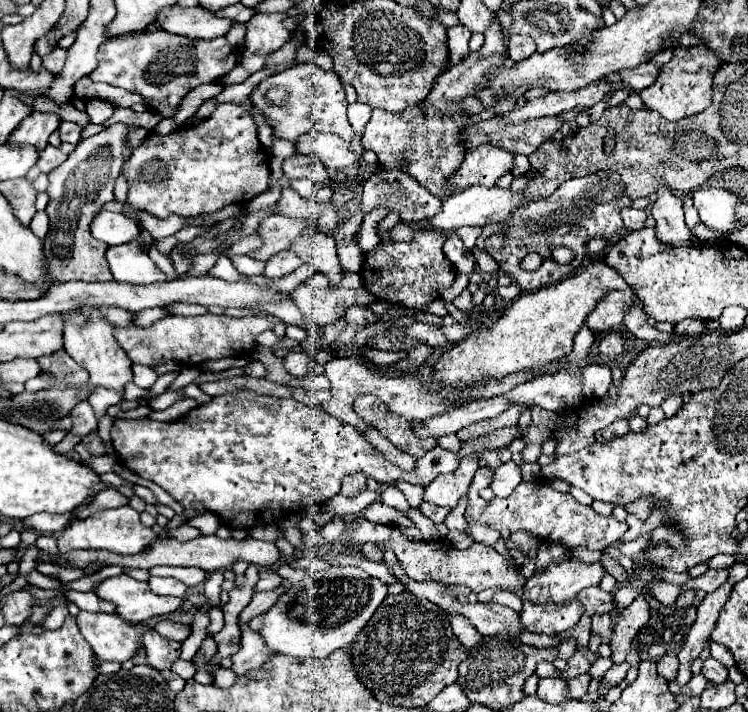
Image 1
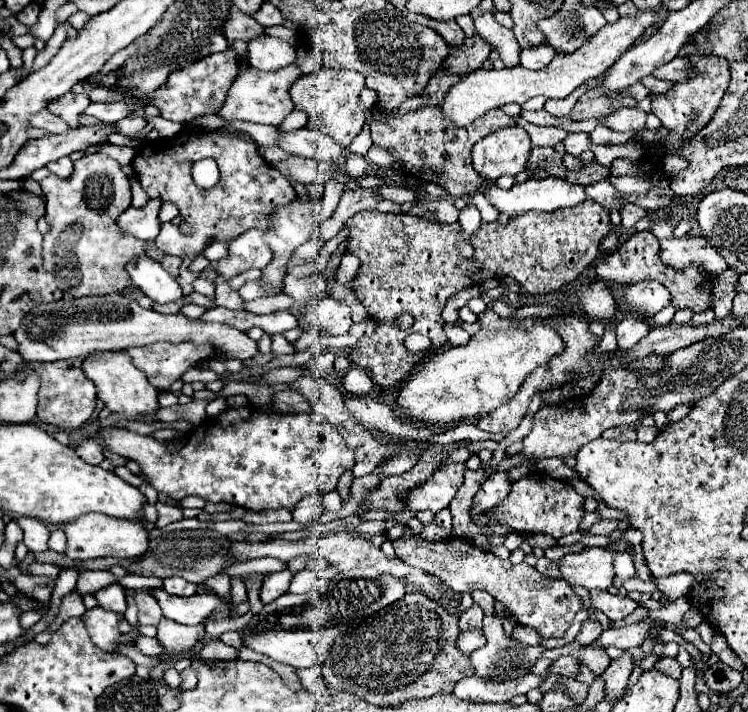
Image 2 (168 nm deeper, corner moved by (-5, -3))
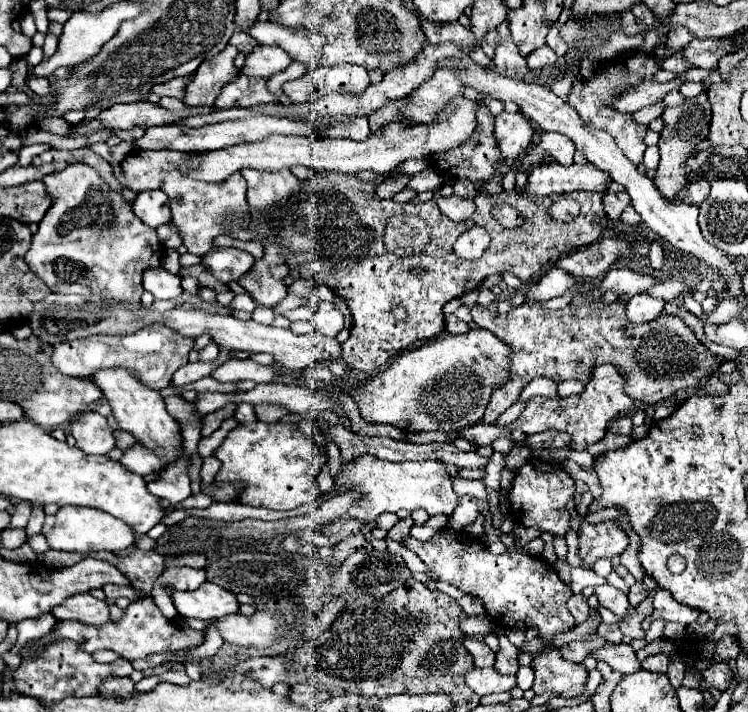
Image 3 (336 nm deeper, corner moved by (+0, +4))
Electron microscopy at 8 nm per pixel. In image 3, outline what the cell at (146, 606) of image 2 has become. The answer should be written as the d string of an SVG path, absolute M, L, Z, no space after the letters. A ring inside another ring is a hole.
M135 548L129 556L119 558L119 570L129 578L131 588L139 590L143 598L151 598L155 580L161 576L165 562L155 552Z

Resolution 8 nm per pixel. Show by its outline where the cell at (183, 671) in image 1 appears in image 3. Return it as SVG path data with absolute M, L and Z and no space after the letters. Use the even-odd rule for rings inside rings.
M167 670L167 672L159 674L159 680L171 682L171 684L179 684L179 686L187 686L191 682L191 678L183 670Z

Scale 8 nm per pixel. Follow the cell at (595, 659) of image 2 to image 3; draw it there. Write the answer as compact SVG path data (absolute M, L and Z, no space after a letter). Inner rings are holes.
M605 644L597 650L593 650L591 656L595 660L607 662L613 670L617 670L621 674L633 674L633 672L641 670L641 662L635 658L635 650L629 644L619 644L619 646Z

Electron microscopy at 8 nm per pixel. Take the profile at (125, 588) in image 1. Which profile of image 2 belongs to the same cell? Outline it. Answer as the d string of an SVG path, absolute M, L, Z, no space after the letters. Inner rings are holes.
M156 589L154 597L158 599L162 613L168 619L182 623L182 625L206 623L212 617L212 613L216 613L216 611L226 611L226 615L232 611L232 605L214 593L202 593L202 595L192 595L192 597L174 597L174 595L168 595L164 589Z

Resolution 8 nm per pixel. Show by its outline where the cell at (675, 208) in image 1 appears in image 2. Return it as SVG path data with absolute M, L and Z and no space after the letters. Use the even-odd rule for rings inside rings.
M670 217L658 221L658 225L652 225L650 231L660 241L660 259L674 269L686 269L690 265L696 265L702 267L702 271L706 271L706 275L710 275L712 279L728 269L724 257L704 237L676 239L674 223Z

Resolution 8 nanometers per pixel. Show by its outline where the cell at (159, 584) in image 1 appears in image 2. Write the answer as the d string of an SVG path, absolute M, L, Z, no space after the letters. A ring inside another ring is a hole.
M168 577L164 579L164 591L170 593L170 595L178 595L178 597L188 597L188 595L194 595L198 589L196 583L190 583L182 577Z

